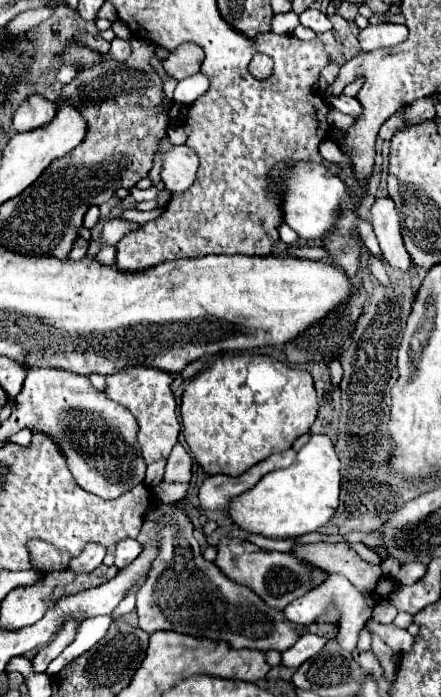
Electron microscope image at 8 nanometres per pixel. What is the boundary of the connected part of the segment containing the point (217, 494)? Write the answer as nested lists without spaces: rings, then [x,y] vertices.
[[[287,449],[283,453],[269,455],[269,459],[259,461],[257,465],[253,465],[251,469],[247,469],[239,477],[227,477],[227,475],[207,477],[203,481],[203,485],[201,485],[201,491],[199,491],[201,509],[227,511],[229,509],[229,501],[233,497],[237,497],[243,491],[247,491],[249,487],[253,487],[263,475],[267,475],[267,473],[271,473],[275,469],[289,467],[295,461],[295,455],[297,453],[293,449]]]

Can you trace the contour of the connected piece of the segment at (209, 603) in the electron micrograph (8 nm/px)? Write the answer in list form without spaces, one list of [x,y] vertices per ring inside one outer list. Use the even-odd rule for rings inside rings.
[[[175,501],[175,503],[161,503],[161,505],[167,505],[167,507],[163,509],[161,517],[159,515],[155,517],[155,519],[163,521],[163,525],[157,531],[157,535],[159,535],[159,553],[157,553],[153,565],[151,565],[147,581],[137,591],[137,615],[139,615],[139,627],[143,631],[147,631],[147,633],[177,631],[177,633],[185,633],[185,635],[191,635],[191,637],[223,641],[223,643],[227,643],[229,647],[235,647],[235,649],[249,647],[249,649],[259,649],[259,651],[267,651],[267,649],[285,651],[291,645],[295,645],[295,641],[305,633],[314,633],[328,637],[328,639],[336,637],[338,633],[337,626],[318,623],[312,623],[308,627],[295,625],[289,619],[285,619],[283,611],[267,607],[249,589],[231,583],[231,579],[227,579],[219,571],[219,567],[215,563],[203,559],[201,547],[193,537],[193,523],[187,517],[187,511],[181,507],[181,503]]]

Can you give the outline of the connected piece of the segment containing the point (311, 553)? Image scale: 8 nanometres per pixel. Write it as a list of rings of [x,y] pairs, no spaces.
[[[313,543],[313,545],[297,545],[291,549],[291,555],[299,555],[299,559],[307,559],[307,563],[315,563],[315,567],[327,573],[345,575],[361,593],[371,593],[377,585],[377,579],[383,577],[383,571],[375,563],[363,561],[349,545],[345,543]]]

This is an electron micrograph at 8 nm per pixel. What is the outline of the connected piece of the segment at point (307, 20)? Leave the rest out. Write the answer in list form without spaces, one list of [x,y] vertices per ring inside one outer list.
[[[307,9],[307,11],[303,11],[303,13],[299,15],[299,19],[301,19],[301,25],[313,29],[315,33],[325,33],[325,31],[331,29],[331,21],[327,19],[327,15],[323,15],[323,13],[317,11],[317,9]]]

